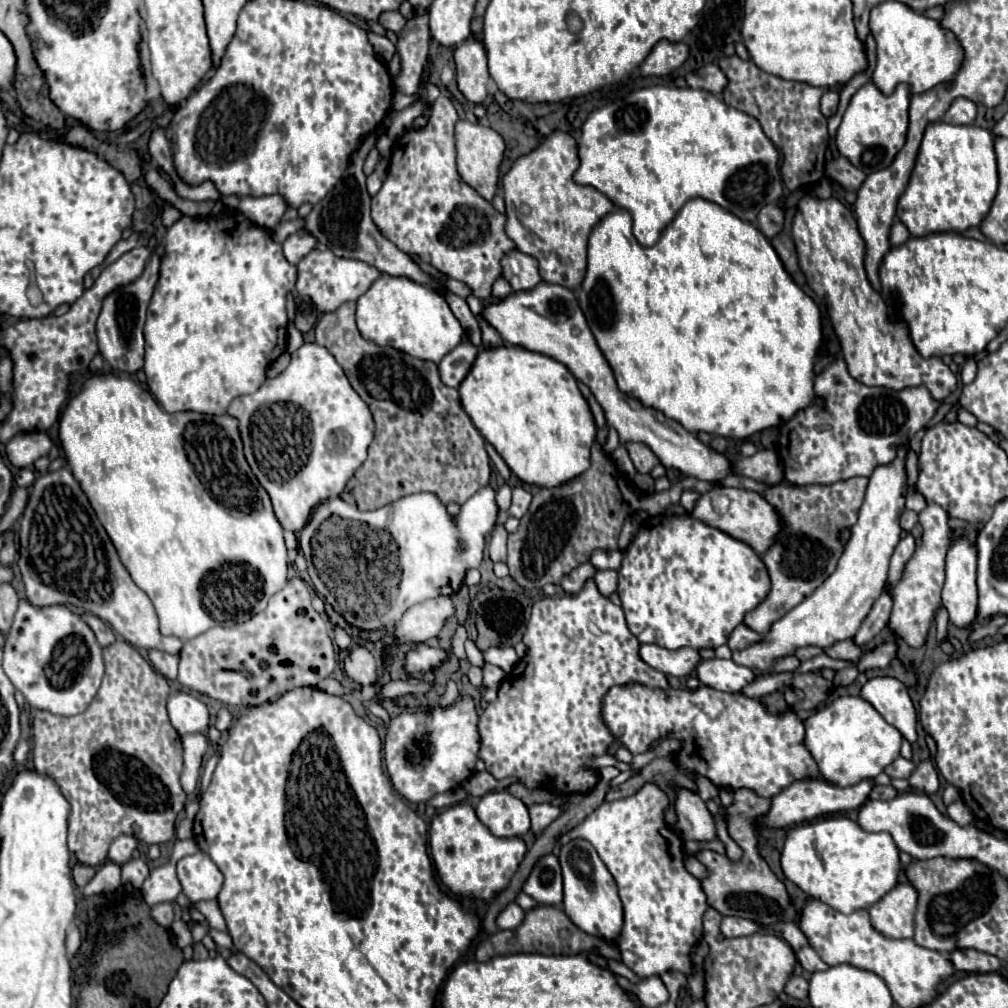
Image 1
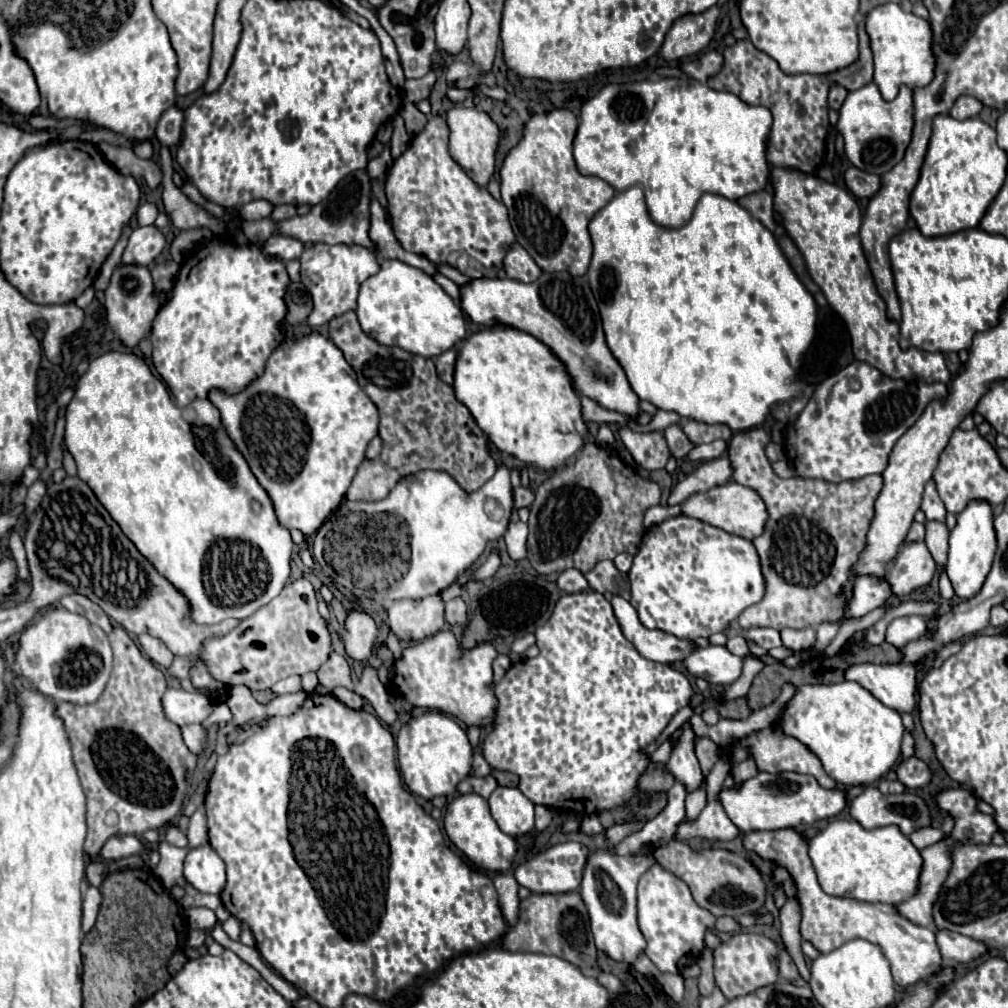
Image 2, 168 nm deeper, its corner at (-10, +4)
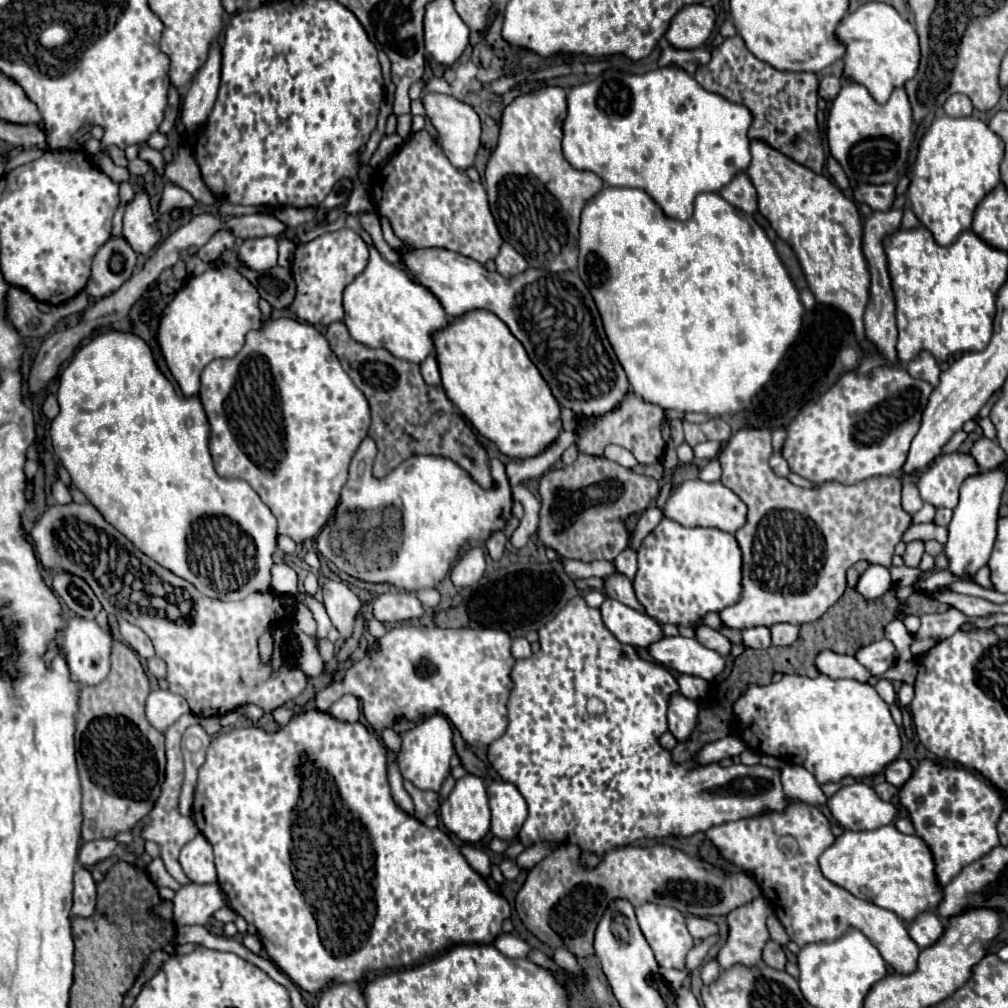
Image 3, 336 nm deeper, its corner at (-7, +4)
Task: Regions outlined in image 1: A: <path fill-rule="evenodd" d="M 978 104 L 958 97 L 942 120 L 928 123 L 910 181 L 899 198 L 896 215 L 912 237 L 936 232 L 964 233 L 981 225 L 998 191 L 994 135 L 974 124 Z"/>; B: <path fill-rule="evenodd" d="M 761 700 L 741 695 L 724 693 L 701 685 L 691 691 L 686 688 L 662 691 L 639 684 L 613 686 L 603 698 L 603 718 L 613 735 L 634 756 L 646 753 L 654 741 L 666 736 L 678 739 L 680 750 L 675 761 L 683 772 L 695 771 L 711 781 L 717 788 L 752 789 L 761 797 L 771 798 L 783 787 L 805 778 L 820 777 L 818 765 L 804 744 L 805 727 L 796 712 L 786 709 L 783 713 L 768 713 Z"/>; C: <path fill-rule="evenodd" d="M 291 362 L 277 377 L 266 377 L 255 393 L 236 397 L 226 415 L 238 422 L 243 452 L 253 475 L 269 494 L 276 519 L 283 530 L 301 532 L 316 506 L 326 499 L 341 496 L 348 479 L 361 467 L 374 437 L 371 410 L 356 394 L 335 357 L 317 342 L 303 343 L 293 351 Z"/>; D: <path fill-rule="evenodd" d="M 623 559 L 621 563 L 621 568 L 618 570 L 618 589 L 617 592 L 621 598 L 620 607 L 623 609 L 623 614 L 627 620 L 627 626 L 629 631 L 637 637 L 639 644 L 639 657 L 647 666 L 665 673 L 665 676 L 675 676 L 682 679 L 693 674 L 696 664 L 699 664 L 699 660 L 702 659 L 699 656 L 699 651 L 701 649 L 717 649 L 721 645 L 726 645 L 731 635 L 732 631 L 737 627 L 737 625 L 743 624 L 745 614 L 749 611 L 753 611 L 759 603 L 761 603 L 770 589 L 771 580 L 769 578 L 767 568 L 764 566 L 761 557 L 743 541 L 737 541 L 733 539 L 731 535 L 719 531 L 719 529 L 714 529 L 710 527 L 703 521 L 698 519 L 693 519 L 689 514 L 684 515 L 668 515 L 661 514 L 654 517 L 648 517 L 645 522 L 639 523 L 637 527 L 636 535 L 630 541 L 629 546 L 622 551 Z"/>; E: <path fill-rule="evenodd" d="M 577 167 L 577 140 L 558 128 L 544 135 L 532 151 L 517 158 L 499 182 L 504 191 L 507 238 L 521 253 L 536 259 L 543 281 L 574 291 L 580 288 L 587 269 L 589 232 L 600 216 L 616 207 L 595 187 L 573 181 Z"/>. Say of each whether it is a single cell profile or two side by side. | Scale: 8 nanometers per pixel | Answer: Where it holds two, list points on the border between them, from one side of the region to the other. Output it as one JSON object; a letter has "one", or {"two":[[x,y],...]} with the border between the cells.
{"A":{"two":[[942,120],[949,123],[973,124]]},"B":"one","C":"one","D":{"two":[[640,643],[653,642],[671,649],[680,646],[691,646],[698,652]]},"E":"one"}

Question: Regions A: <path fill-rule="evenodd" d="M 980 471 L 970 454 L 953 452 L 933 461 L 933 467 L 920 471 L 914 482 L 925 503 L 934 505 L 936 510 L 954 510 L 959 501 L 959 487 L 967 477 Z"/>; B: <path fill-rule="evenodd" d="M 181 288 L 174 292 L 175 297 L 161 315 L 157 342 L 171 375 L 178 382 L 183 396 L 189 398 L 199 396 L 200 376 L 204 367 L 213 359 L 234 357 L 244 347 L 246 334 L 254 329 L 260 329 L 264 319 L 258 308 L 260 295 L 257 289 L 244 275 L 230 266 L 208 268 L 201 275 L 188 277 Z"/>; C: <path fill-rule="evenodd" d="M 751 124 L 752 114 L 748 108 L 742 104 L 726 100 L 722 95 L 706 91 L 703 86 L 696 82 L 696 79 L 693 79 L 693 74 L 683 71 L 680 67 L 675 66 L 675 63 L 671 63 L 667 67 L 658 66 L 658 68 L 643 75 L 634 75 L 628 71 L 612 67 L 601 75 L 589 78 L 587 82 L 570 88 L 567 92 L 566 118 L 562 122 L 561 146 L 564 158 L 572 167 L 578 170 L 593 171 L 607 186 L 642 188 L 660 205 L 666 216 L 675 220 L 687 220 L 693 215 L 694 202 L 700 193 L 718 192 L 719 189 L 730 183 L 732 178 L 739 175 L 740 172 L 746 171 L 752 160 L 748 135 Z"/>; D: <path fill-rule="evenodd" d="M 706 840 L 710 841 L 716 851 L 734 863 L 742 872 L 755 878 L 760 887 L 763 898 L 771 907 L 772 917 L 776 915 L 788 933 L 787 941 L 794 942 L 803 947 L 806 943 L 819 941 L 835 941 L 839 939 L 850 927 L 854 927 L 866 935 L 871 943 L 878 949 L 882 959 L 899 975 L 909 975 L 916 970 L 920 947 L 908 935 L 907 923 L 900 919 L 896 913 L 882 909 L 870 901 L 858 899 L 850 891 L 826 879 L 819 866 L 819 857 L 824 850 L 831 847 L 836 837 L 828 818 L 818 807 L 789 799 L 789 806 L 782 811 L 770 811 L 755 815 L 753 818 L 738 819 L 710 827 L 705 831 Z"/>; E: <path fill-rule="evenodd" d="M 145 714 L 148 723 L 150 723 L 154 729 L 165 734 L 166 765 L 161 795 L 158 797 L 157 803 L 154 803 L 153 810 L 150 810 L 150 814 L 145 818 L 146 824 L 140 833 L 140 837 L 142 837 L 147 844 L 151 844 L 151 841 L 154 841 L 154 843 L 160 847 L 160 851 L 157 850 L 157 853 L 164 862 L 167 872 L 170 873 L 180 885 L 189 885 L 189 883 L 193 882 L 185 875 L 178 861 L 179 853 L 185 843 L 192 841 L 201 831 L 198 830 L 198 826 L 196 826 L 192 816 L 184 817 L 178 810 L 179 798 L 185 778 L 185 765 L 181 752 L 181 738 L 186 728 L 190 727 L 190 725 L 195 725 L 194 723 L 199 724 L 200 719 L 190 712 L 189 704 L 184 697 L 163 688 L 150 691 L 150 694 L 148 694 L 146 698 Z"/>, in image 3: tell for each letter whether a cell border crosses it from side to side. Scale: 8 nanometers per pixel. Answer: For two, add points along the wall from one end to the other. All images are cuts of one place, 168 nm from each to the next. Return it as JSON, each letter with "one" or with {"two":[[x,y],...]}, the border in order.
{"A":"one","B":"one","C":"one","D":"one","E":{"two":[[191,712],[184,713],[165,733]]}}

